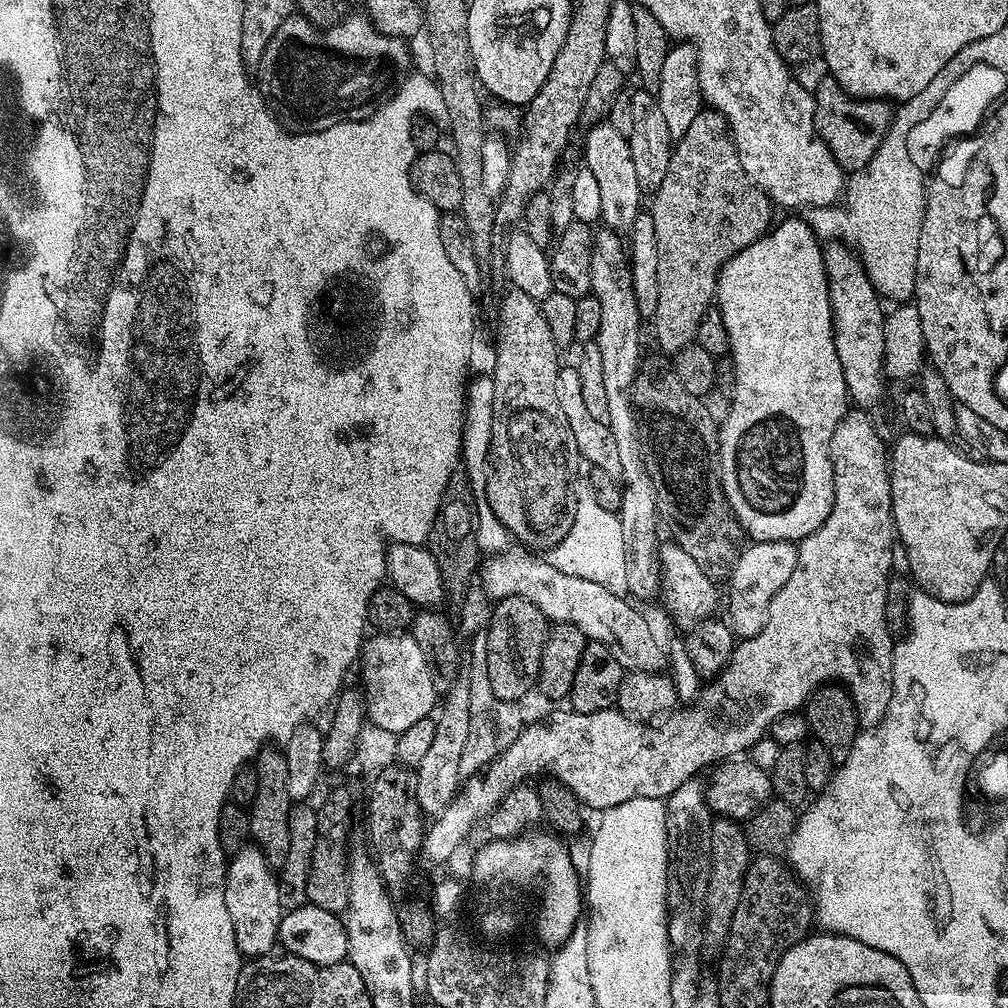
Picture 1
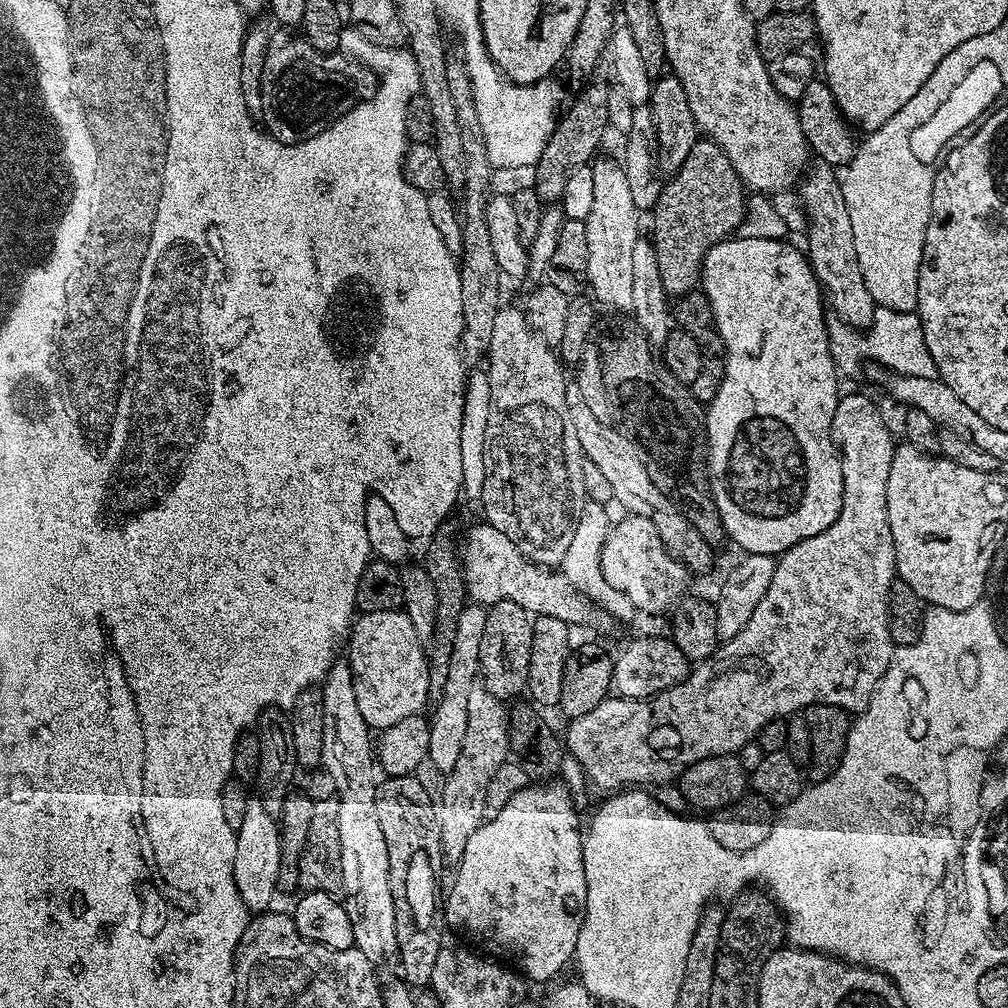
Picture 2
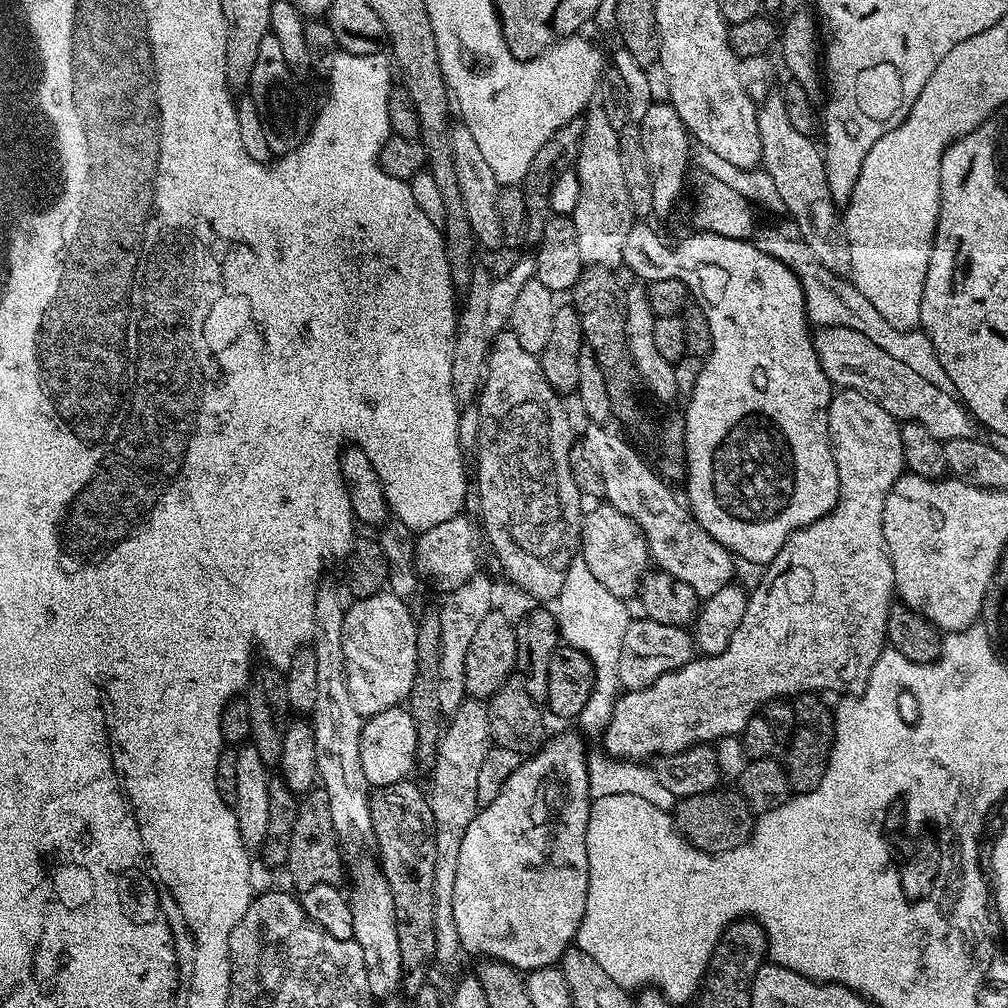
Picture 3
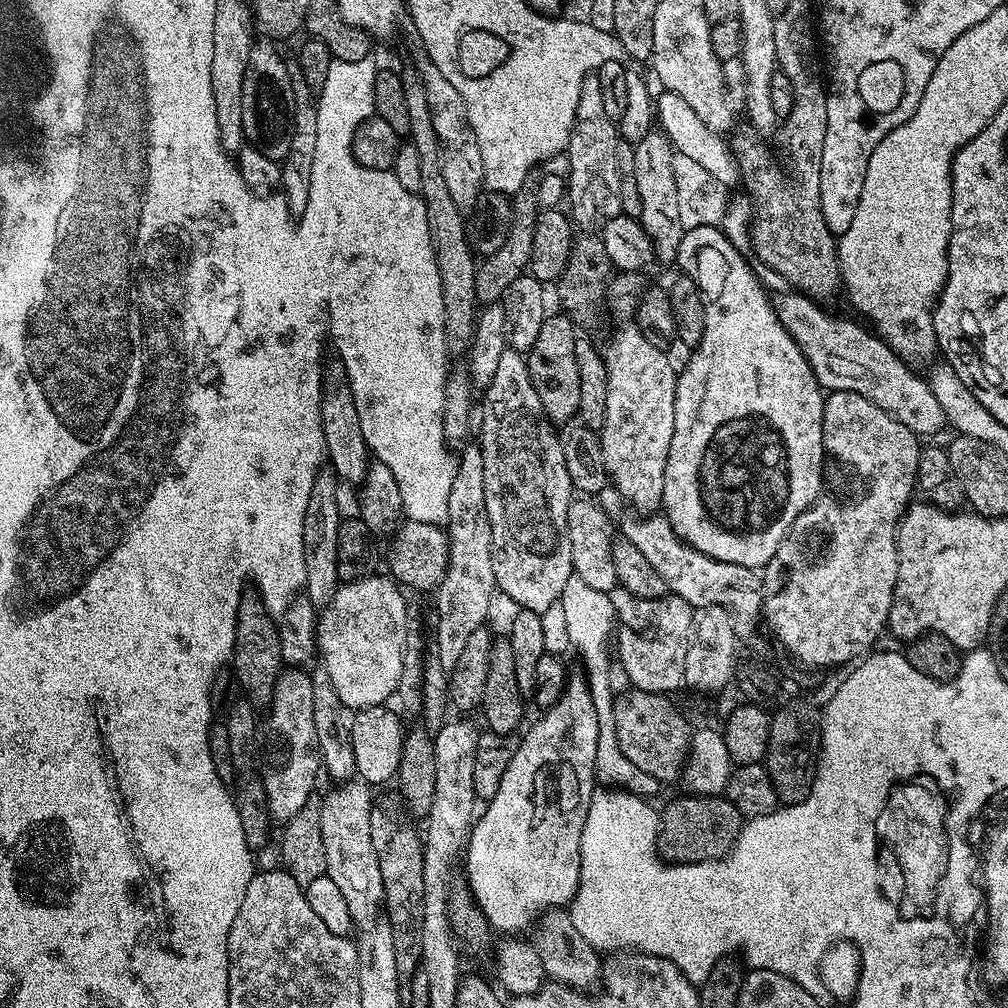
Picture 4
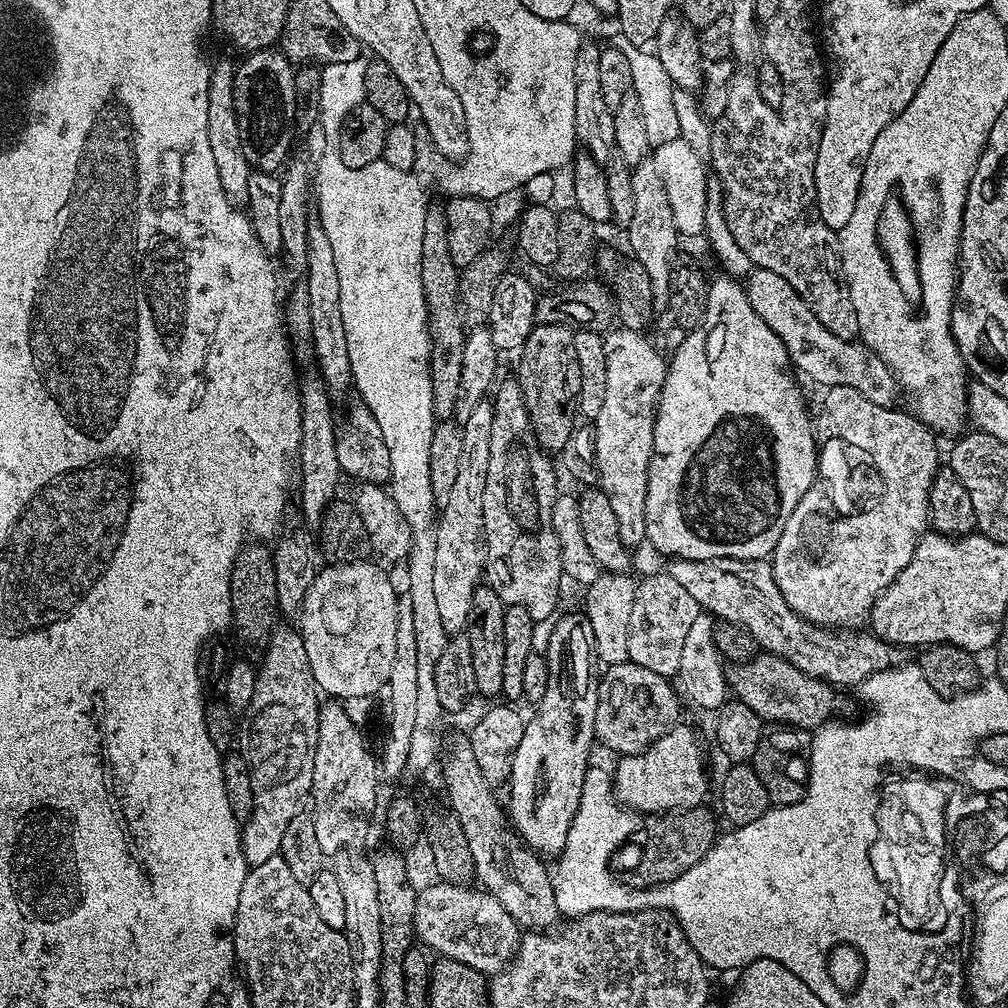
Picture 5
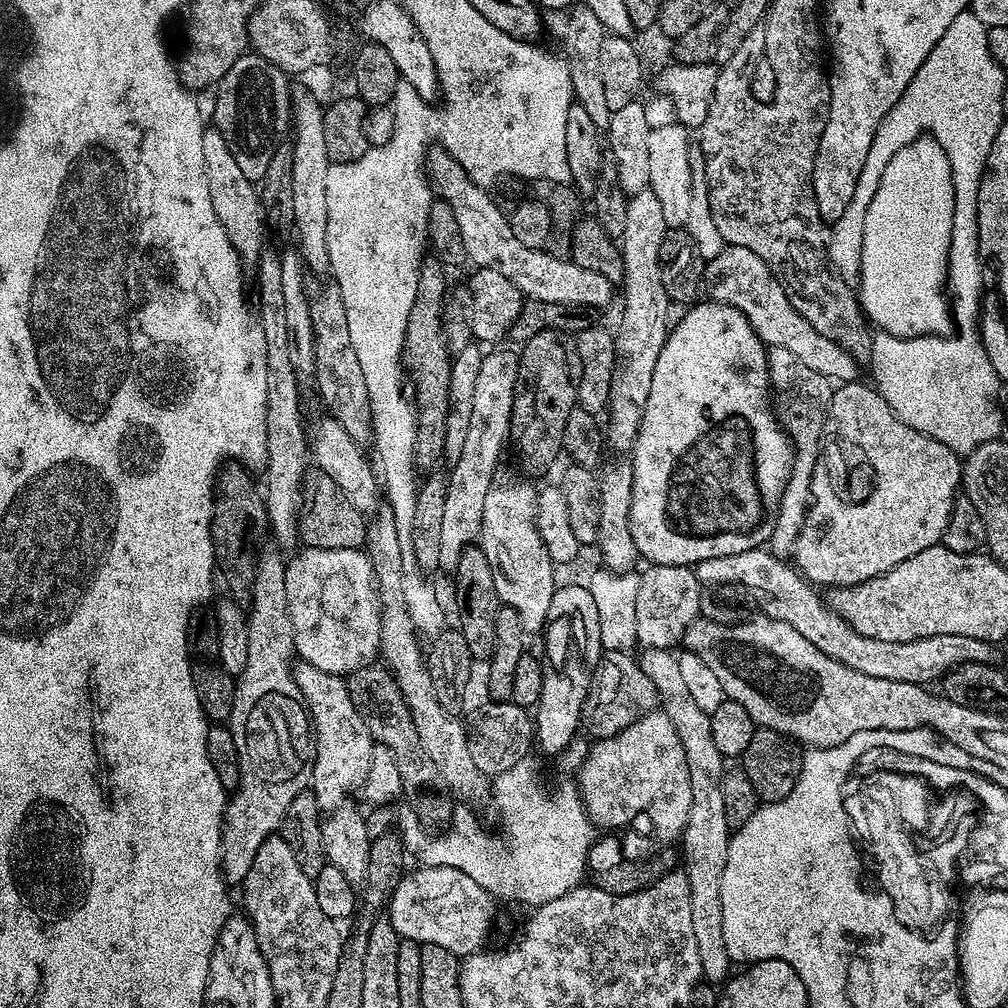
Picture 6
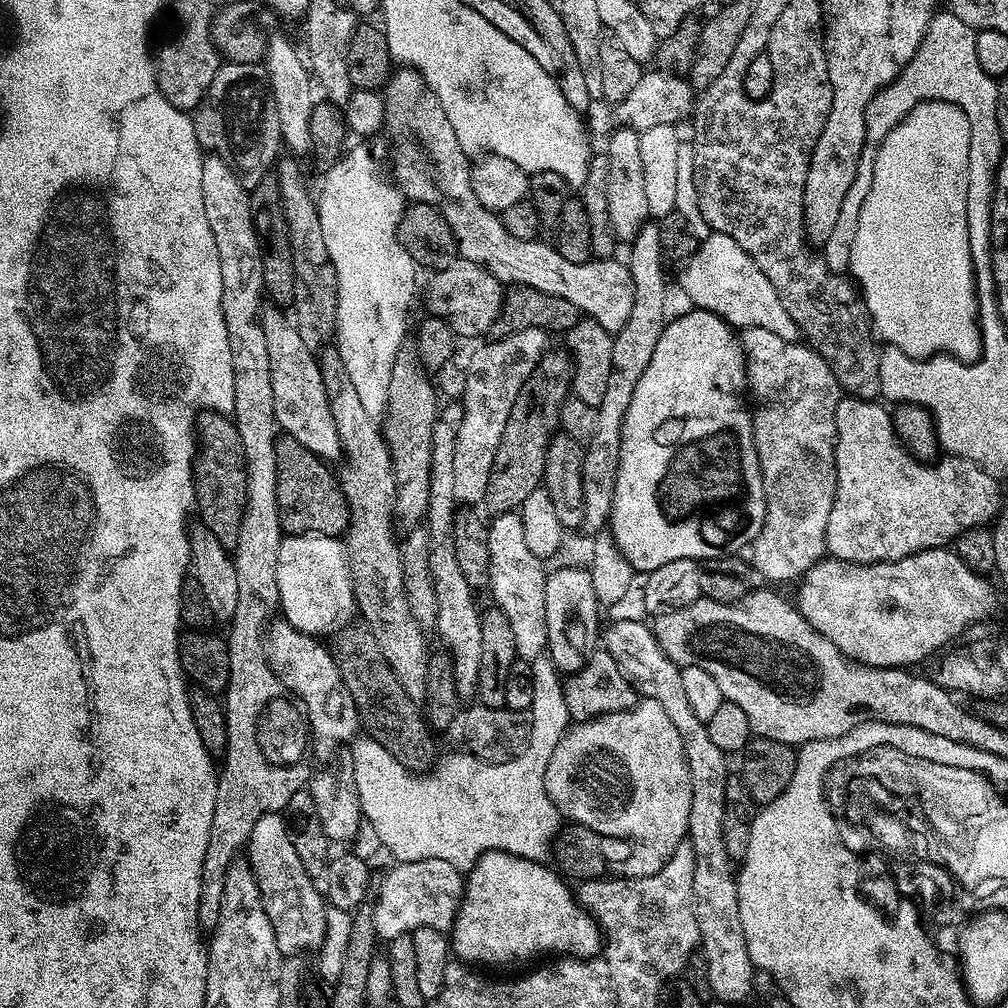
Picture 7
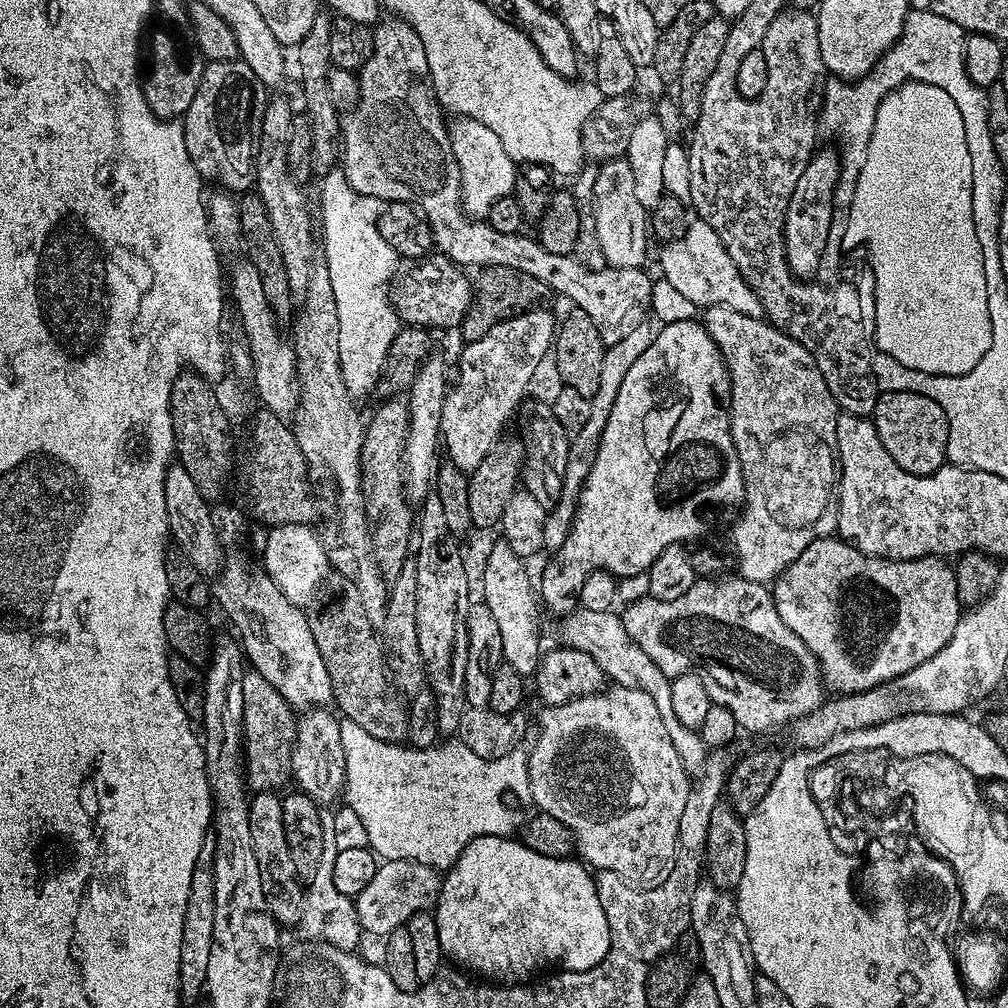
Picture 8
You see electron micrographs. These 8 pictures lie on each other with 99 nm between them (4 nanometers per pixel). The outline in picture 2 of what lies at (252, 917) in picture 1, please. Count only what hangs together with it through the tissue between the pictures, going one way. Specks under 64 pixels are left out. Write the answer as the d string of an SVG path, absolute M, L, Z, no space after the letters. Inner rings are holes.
M250 798L246 802L246 814L242 826L235 829L234 878L238 894L248 907L249 913L267 912L273 907L272 899L278 896L276 883L280 869L280 826L277 817L271 816L262 806L259 798Z

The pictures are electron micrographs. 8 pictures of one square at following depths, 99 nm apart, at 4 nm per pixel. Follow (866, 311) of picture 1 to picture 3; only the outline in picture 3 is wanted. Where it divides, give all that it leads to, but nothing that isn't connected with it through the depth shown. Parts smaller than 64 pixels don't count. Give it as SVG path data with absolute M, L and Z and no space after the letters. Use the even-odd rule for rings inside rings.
M770 94L765 100L759 101L756 117L758 118L758 138L762 138L760 164L764 171L770 174L770 178L774 178L774 186L778 186L778 195L784 203L784 212L798 224L807 245L814 250L815 257L827 269L839 274L847 273L850 269L850 242L844 233L841 213L832 200L830 186L826 186L826 166L821 145L817 141L815 144L809 133L794 130L790 117L786 115L783 95Z

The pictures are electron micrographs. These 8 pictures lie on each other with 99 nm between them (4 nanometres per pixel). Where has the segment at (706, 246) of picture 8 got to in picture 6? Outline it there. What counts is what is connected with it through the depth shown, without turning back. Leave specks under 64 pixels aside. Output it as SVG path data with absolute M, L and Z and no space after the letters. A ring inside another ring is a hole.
M725 246L717 257L707 261L702 284L713 301L738 309L765 345L790 350L802 366L810 366L810 370L822 374L827 380L852 382L857 379L858 361L846 354L838 342L830 342L830 338L818 334L818 330L814 330L814 326L790 306L790 298L786 298L779 278L768 269L766 262L762 262L762 258L758 258L758 254L754 254L754 250Z

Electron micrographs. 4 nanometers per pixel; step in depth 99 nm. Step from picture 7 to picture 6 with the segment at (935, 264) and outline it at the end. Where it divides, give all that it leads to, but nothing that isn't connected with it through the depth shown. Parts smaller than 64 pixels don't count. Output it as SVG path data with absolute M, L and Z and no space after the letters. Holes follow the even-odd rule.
M925 134L919 136L912 144L907 144L886 166L886 171L882 174L882 182L878 182L878 191L874 194L874 199L870 201L870 210L866 210L866 226L862 226L862 258L860 259L860 279L858 281L858 299L860 306L864 310L864 315L879 331L886 334L894 334L903 340L918 338L919 336L937 336L947 340L960 339L963 335L963 327L959 324L959 315L954 314L952 301L948 286L948 255L950 254L950 242L952 241L952 227L954 226L954 186L952 185L952 167L950 158L946 150L938 141Z

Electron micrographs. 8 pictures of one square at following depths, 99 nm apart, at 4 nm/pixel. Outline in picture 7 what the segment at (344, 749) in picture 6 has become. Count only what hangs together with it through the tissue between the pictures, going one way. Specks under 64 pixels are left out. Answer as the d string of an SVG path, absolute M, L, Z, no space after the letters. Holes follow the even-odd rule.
M280 618L268 625L266 629L266 643L264 653L270 662L270 670L286 686L293 697L302 705L302 711L307 719L311 739L324 752L332 752L339 744L351 745L357 739L361 731L358 710L354 706L354 698L350 698L350 690L346 690L346 682L342 682L342 674L336 665L336 657L327 647L324 648L319 639L300 632L294 626L290 626L287 620Z

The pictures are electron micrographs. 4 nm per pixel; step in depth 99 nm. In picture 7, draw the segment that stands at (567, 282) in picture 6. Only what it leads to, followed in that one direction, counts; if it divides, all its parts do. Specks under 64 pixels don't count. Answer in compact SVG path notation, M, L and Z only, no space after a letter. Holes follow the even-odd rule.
M411 66L397 67L395 71L393 71L392 75L388 77L388 83L384 85L382 95L384 97L384 105L386 106L384 128L386 129L386 132L389 132L389 134L392 135L392 172L390 168L391 179L409 201L434 206L439 212L441 212L442 215L444 215L446 222L450 226L450 230L456 239L456 246L459 255L463 257L463 259L482 265L486 271L497 276L505 285L519 286L521 288L533 288L534 290L538 290L547 296L557 296L558 298L566 298L566 302L574 302L574 306L578 306L581 313L583 313L587 319L598 322L598 326L602 326L608 332L615 334L622 330L622 326L626 326L626 318L630 318L630 309L634 306L634 282L632 281L632 275L630 274L627 263L620 261L619 264L619 259L616 258L611 260L597 260L593 258L586 261L585 264L579 264L578 262L566 262L566 258L562 258L562 254L558 254L558 250L551 243L545 242L539 238L534 240L514 238L514 234L510 234L506 230L503 219L501 219L497 213L495 216L495 214L492 213L495 211L493 211L489 205L483 204L482 201L479 200L478 195L475 194L474 188L471 186L471 172L473 165L470 163L470 157L467 152L462 150L462 146L458 146L458 138L454 135L454 129L450 127L450 118L446 118L446 110L442 110L442 102L438 102L436 95L429 90L428 84L424 80L424 75L422 75L419 70Z

